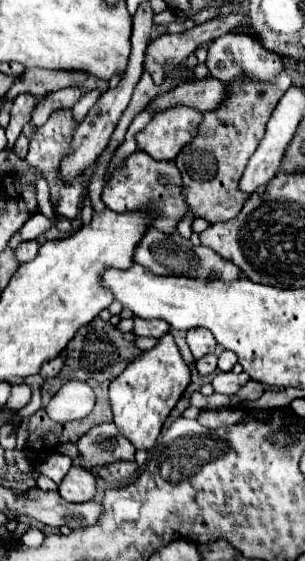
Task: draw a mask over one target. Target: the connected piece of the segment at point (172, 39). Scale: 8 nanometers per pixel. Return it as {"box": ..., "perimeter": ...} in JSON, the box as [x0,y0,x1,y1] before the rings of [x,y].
{"box":[144,16,242,84],"perimeter":[[[224,16],[214,18],[208,24],[194,26],[188,32],[182,34],[164,34],[150,42],[144,58],[144,70],[154,78],[156,84],[162,84],[164,80],[164,66],[166,64],[184,64],[186,58],[200,48],[206,42],[212,42],[214,38],[222,36],[224,32],[230,32],[236,26],[242,26],[242,16]]]}

